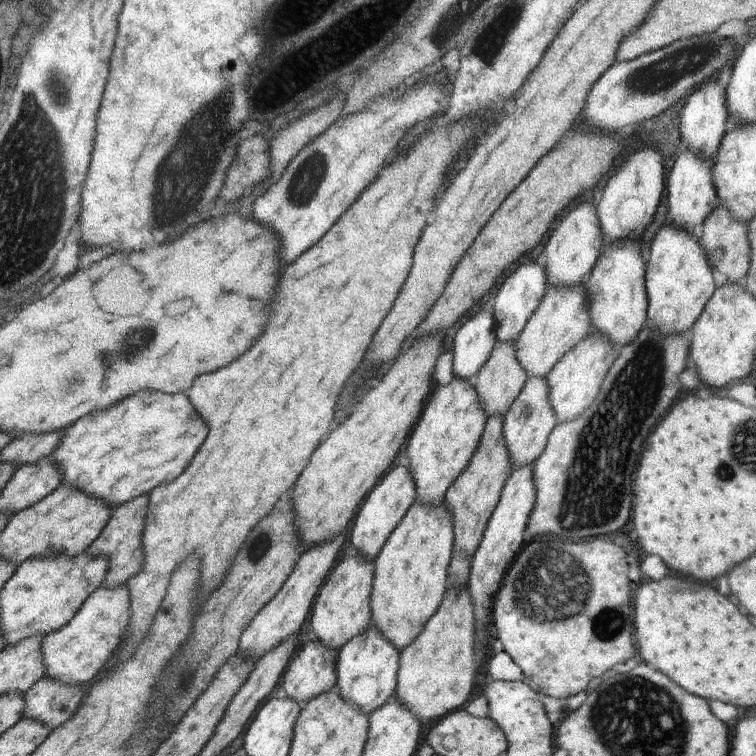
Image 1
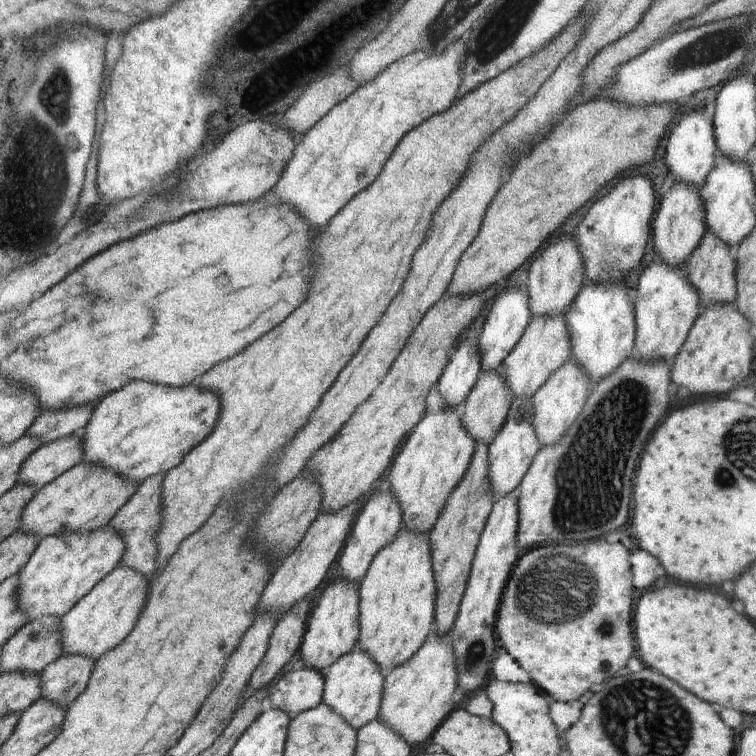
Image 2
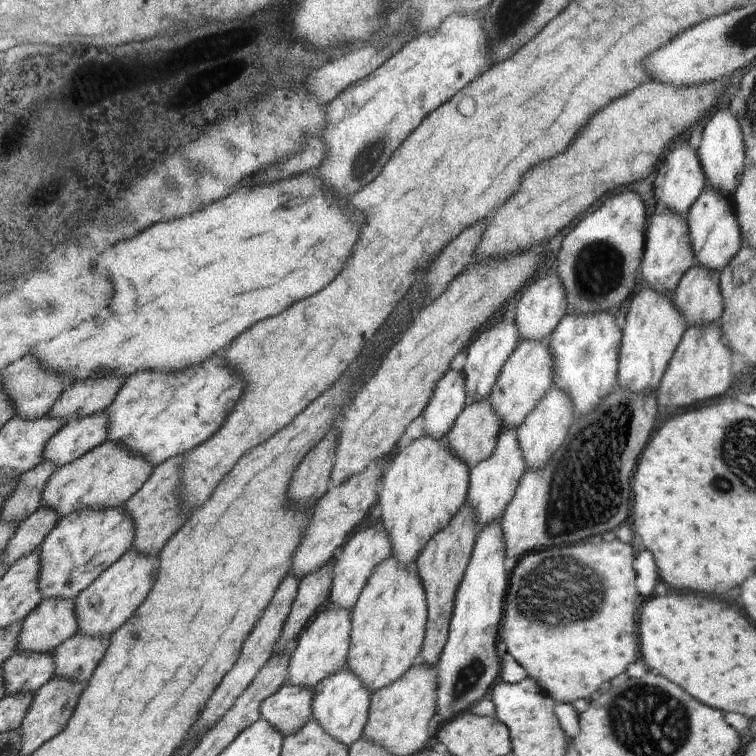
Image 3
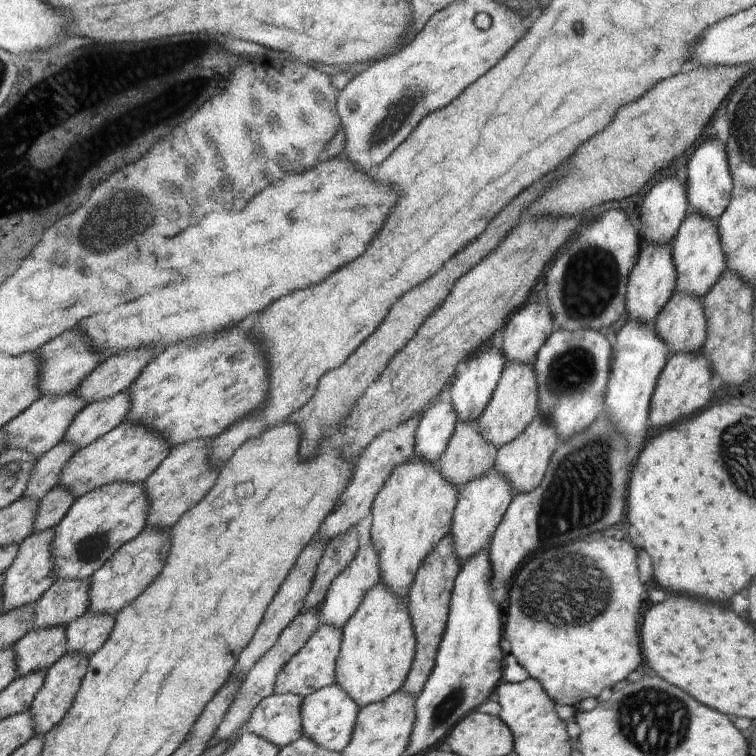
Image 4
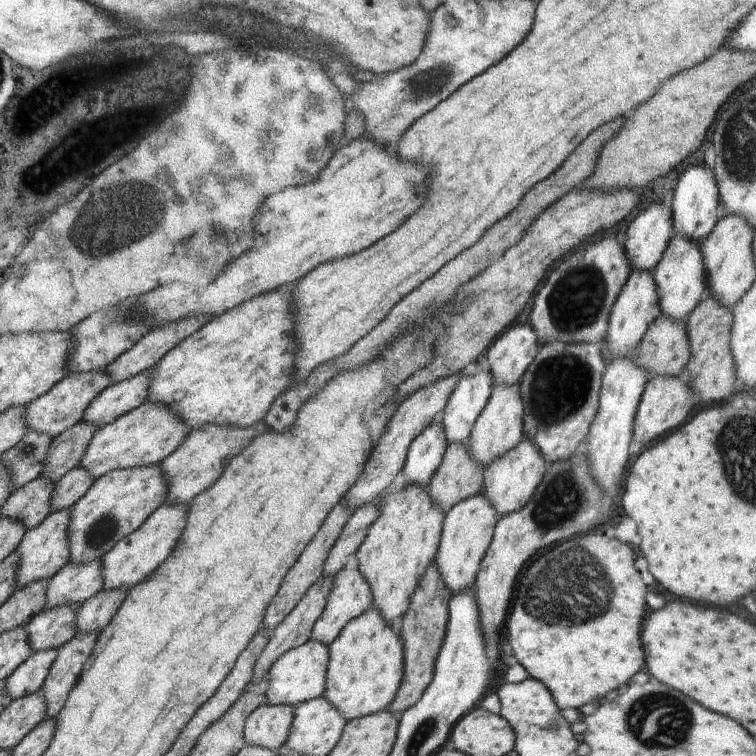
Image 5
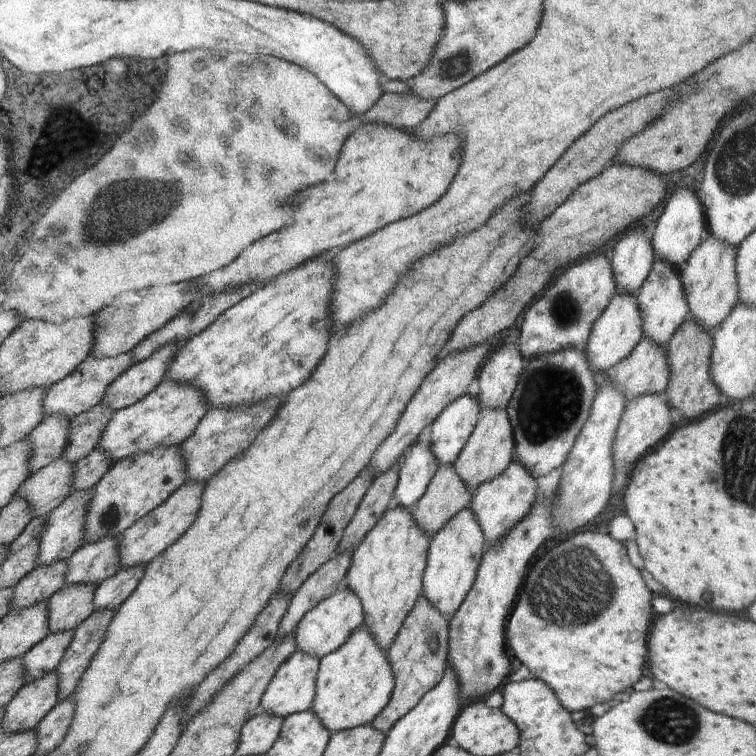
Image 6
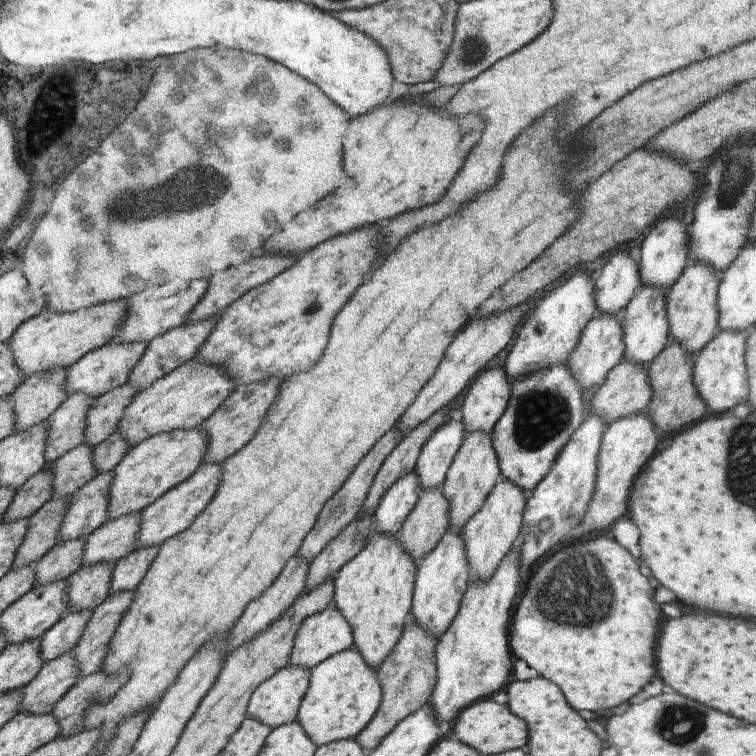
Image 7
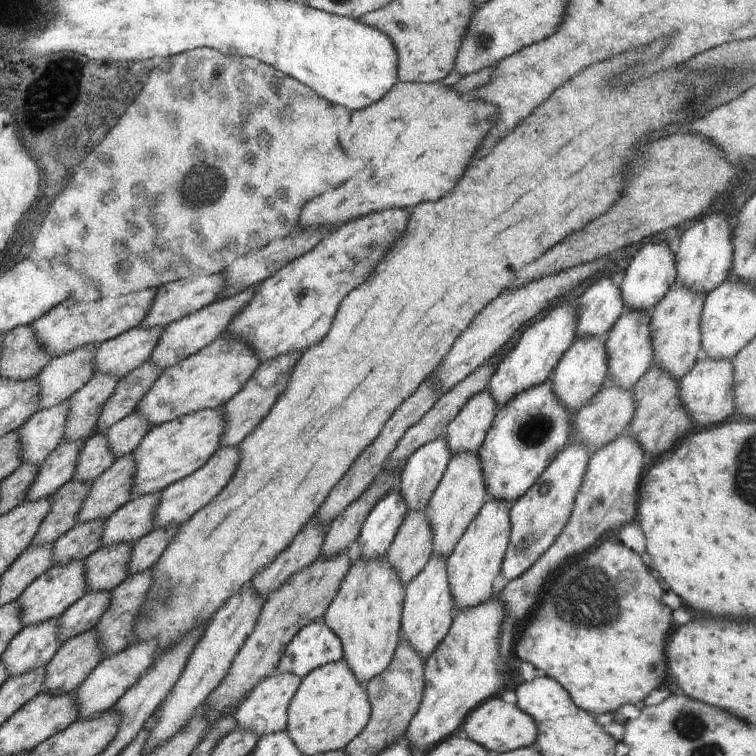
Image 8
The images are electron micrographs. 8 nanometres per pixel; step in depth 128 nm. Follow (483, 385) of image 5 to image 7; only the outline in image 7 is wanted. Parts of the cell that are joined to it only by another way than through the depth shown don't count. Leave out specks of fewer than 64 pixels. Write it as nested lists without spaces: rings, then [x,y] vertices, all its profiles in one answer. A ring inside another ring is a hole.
[[[457,413],[451,414],[445,424],[432,433],[413,468],[422,491],[443,486],[448,469],[465,436],[464,425]]]

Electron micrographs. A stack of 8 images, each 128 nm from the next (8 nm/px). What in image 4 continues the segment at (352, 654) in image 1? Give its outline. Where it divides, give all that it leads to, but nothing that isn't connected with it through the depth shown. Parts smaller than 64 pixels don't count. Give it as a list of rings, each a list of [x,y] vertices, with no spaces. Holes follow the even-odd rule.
[[[337,683],[314,691],[302,699],[300,714],[303,735],[318,746],[325,748],[326,751],[340,753],[352,736],[358,711],[359,707],[355,701],[346,695],[344,689],[340,688]]]

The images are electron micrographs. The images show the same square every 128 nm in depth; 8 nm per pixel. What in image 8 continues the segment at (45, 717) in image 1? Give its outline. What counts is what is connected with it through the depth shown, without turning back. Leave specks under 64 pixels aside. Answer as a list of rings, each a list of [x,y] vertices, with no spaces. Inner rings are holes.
[[[170,526],[166,528],[155,528],[142,536],[140,540],[132,544],[132,554],[130,554],[130,562],[127,563],[127,572],[138,574],[144,572],[148,568],[153,568],[153,565],[162,556],[164,550],[168,547],[172,536],[176,533],[178,526]]]

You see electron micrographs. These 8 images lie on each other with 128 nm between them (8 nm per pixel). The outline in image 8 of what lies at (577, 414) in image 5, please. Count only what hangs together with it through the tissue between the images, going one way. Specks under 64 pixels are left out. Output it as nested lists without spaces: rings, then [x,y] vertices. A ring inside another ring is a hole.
[[[551,378],[498,407],[492,426],[476,453],[488,494],[508,505],[514,505],[524,496],[555,456],[569,445],[568,436],[572,434],[569,418],[570,411],[553,395]]]

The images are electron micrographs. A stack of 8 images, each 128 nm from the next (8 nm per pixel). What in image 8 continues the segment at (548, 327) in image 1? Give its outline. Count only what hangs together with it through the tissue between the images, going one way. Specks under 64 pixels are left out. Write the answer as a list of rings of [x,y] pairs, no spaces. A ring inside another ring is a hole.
[[[459,453],[450,457],[447,471],[444,472],[430,503],[425,509],[429,528],[432,534],[433,553],[443,557],[450,557],[456,544],[464,535],[467,527],[476,519],[478,512],[484,507],[488,491],[486,491],[480,461],[477,454]]]

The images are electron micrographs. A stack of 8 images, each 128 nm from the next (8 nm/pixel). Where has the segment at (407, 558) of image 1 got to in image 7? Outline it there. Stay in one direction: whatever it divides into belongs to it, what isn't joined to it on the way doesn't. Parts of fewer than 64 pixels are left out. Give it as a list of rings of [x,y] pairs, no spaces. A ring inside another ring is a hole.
[[[354,645],[310,669],[308,690],[297,708],[296,721],[312,744],[321,747],[342,739],[355,739],[364,730],[381,703],[381,688],[375,673]]]

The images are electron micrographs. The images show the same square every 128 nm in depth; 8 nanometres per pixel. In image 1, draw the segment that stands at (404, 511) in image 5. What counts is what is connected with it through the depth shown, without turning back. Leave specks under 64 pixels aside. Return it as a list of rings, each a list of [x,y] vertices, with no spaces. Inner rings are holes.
[[[453,377],[446,386],[434,385],[404,452],[416,489],[416,501],[429,509],[444,502],[446,491],[468,466],[479,447],[487,418],[472,383]]]

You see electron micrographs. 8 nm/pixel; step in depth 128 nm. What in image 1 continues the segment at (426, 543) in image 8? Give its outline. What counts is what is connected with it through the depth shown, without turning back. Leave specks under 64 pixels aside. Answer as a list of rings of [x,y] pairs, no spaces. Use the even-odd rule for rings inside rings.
[[[496,343],[488,360],[475,376],[472,386],[476,391],[480,408],[487,417],[494,415],[503,416],[508,412],[510,405],[520,394],[527,380],[527,372],[517,362],[515,343]]]

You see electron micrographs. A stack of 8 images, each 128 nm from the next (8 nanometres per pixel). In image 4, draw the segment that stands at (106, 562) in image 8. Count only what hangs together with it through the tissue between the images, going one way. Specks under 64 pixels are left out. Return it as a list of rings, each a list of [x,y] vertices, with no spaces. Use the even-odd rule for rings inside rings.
[[[46,627],[44,630],[32,629],[16,642],[14,650],[20,675],[36,669],[46,669],[59,661],[67,653],[65,628]]]

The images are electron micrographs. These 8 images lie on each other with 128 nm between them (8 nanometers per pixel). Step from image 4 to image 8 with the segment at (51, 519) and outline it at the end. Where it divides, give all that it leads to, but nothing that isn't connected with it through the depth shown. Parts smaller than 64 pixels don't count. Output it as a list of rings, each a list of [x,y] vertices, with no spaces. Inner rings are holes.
[[[134,410],[110,425],[104,434],[111,444],[111,451],[118,458],[134,452],[151,428],[147,418],[140,411]]]

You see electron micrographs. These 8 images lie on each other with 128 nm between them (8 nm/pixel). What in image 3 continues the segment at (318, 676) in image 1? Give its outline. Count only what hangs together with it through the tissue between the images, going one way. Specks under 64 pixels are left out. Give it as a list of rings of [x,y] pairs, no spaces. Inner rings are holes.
[[[282,685],[278,692],[263,700],[259,708],[261,719],[284,737],[296,734],[312,718],[313,690],[298,685]]]

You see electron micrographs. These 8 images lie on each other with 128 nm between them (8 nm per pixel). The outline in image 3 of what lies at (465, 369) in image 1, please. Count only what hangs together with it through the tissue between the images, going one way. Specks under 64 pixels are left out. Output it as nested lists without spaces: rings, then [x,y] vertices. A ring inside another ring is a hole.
[[[450,368],[438,379],[430,402],[422,414],[424,434],[435,439],[445,437],[467,404],[463,370],[454,371]]]

